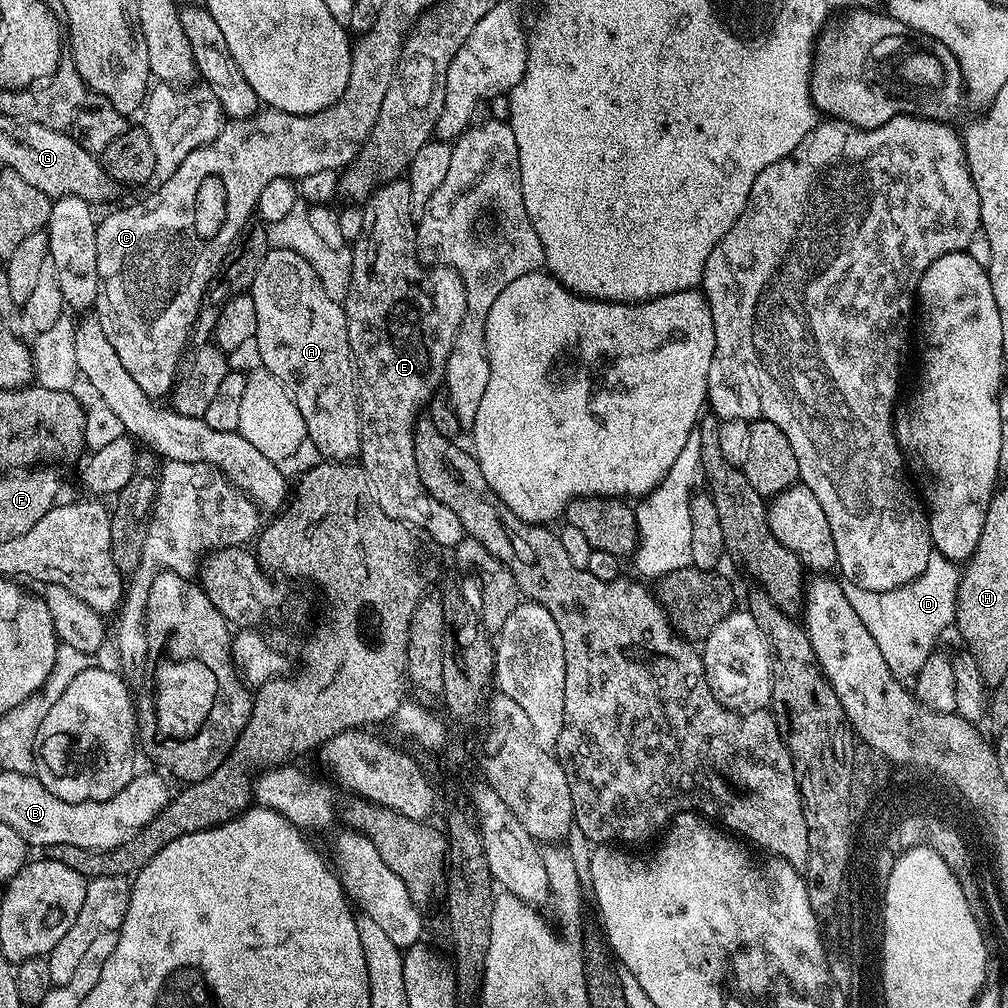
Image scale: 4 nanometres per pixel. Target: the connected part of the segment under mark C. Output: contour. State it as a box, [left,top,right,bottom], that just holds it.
[94,183,217,398]

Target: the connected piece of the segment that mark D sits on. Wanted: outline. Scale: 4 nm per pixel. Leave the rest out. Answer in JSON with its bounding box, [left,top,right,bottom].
[843,554,961,678]

